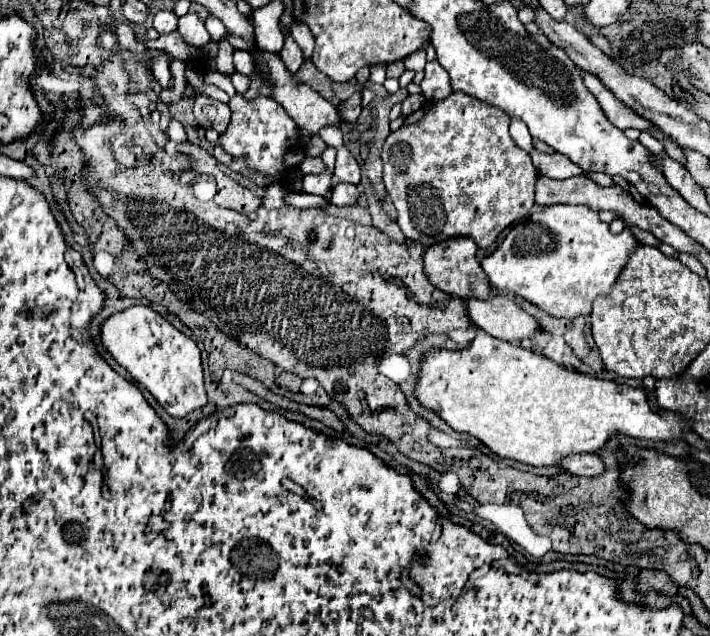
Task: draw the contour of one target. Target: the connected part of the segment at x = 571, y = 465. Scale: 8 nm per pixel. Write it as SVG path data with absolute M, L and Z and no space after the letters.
M571 455L569 459L563 459L559 467L563 467L573 475L585 475L585 477L599 477L605 471L605 463L597 455Z

